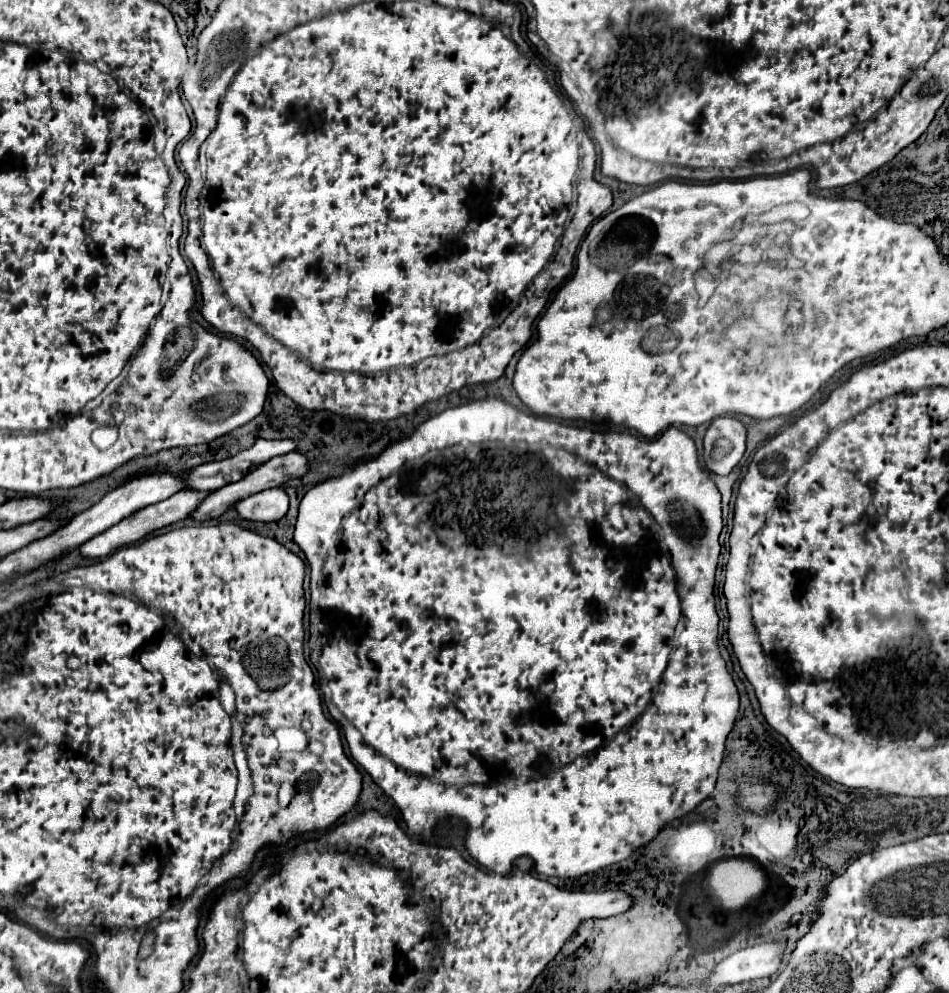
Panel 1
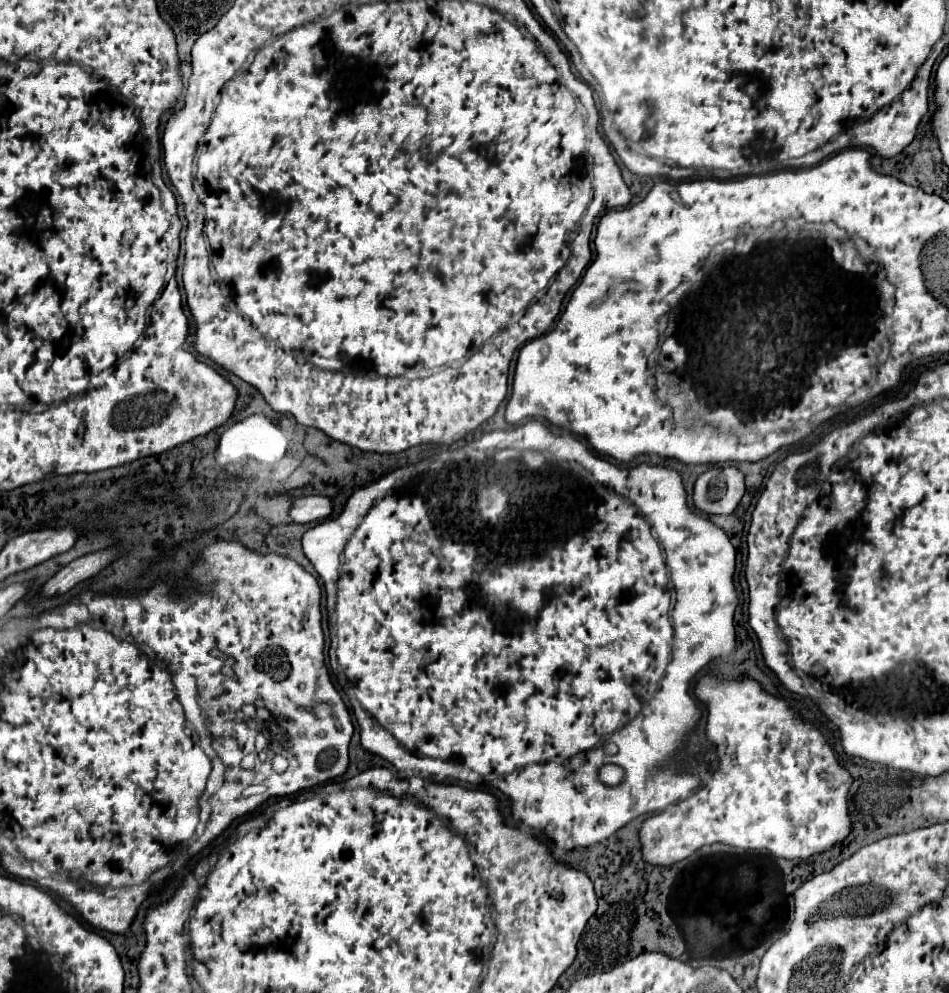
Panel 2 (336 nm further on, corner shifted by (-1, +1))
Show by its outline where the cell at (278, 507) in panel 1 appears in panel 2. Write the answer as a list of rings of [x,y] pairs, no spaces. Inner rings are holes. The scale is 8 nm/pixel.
[[[304,496],[294,500],[290,508],[290,518],[292,522],[298,524],[308,524],[316,520],[328,518],[332,512],[332,500],[326,496]]]

